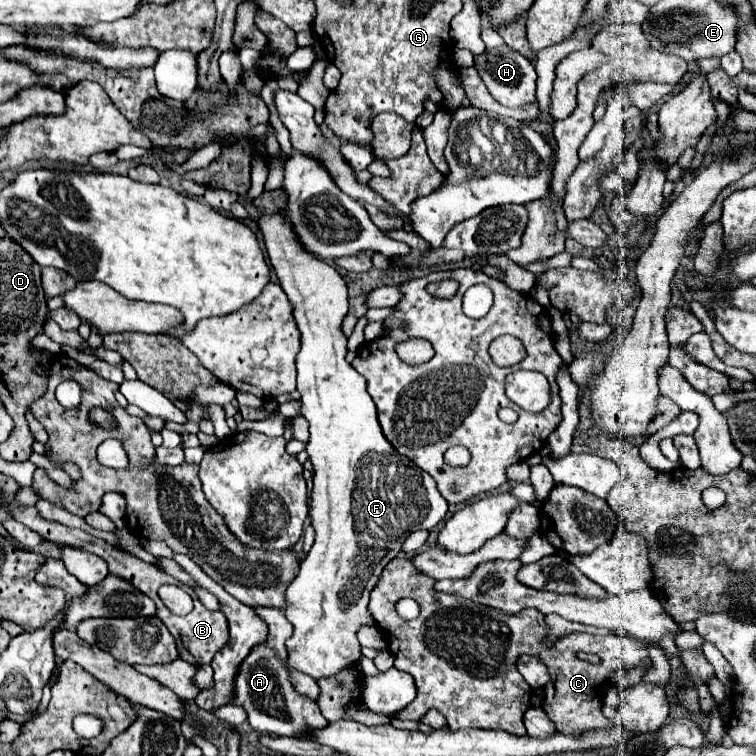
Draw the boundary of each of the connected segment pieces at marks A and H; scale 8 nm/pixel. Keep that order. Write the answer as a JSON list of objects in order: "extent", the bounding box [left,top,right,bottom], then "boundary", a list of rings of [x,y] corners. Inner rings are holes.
[{"extent":[231,608,327,736],"boundary":[[[257,608],[259,616],[269,624],[269,636],[265,642],[251,648],[249,656],[239,664],[239,670],[233,680],[233,700],[231,704],[241,706],[247,712],[249,724],[261,734],[277,734],[277,736],[303,736],[311,728],[323,728],[327,720],[319,712],[317,700],[311,700],[299,694],[289,674],[283,674],[287,668],[287,648],[285,640],[293,634],[293,626],[283,616],[281,610],[275,608]]]},{"extent":[475,46,537,108],"boundary":[[[509,46],[495,48],[495,52],[487,50],[485,54],[475,56],[475,68],[479,70],[487,90],[491,92],[491,96],[499,104],[503,104],[507,108],[525,108],[529,104],[537,102],[537,96],[535,96],[535,80],[537,80],[535,66],[529,58],[525,58],[523,54],[511,50]]]}]

